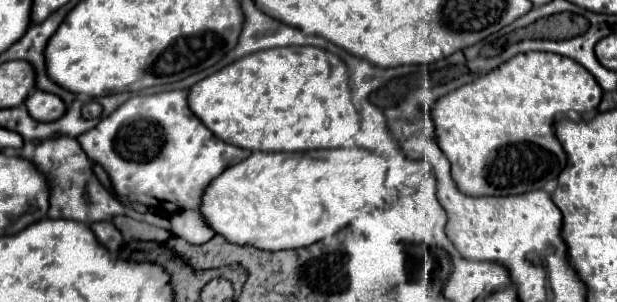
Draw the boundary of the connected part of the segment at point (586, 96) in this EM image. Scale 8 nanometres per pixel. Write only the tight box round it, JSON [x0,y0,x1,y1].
[431,52,601,196]

